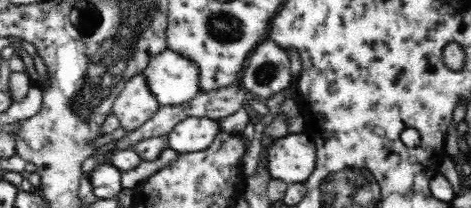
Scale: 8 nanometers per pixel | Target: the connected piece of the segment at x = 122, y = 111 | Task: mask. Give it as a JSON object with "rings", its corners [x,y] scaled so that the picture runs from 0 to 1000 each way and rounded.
{"rings":[[[285,361],[242,471],[236,548],[251,577],[255,620],[270,635],[301,611],[338,524],[331,471],[316,442],[306,365]]]}

